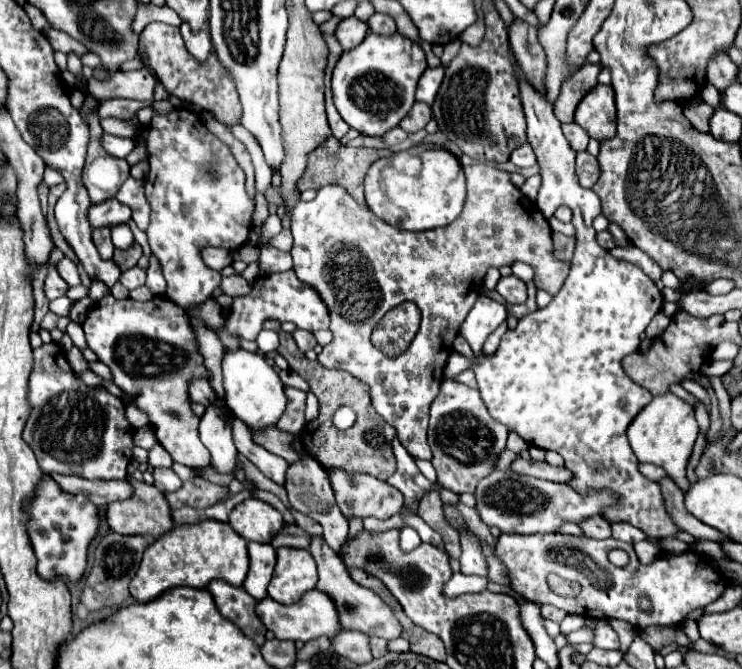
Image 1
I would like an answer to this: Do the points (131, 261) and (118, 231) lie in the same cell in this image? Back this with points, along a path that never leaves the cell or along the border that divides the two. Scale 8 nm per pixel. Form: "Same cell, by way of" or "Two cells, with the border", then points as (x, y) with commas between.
Two cells, with the border (116, 248), (128, 249), (135, 242)

